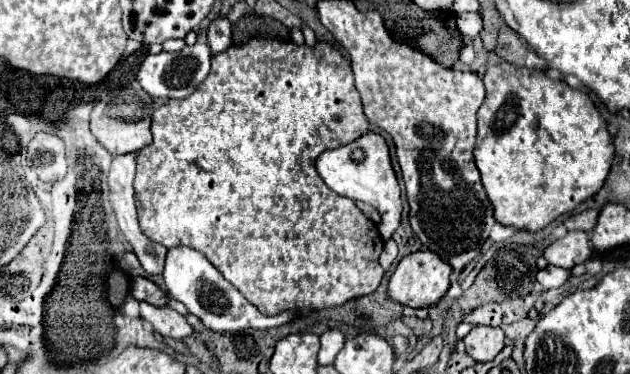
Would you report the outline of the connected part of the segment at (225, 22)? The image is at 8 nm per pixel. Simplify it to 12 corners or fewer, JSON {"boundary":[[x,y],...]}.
{"boundary":[[216,18],[208,28],[212,54],[232,44],[232,24]]}

